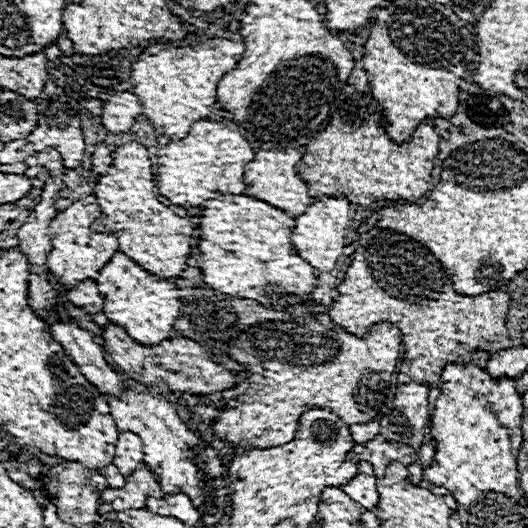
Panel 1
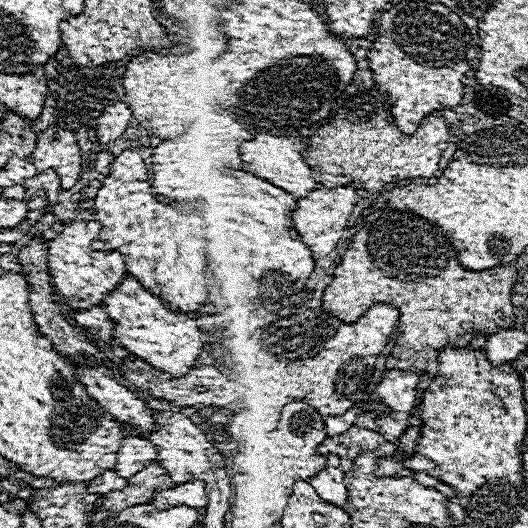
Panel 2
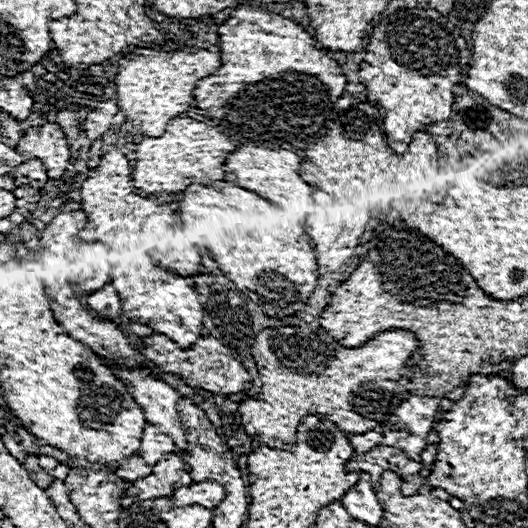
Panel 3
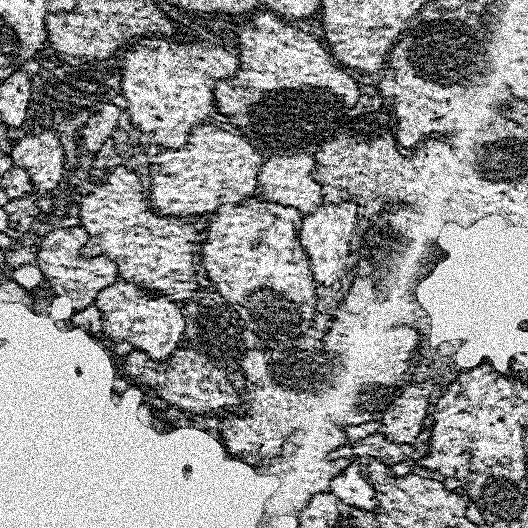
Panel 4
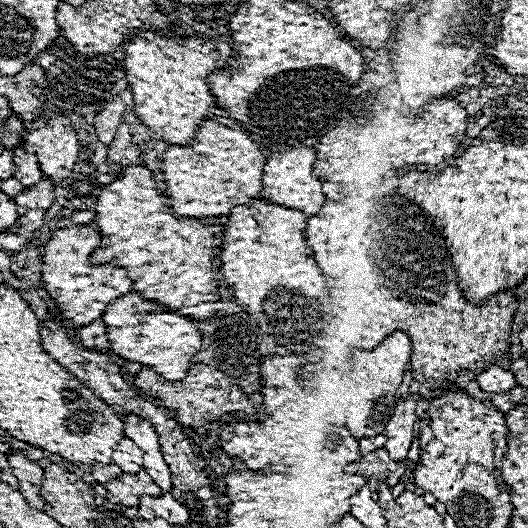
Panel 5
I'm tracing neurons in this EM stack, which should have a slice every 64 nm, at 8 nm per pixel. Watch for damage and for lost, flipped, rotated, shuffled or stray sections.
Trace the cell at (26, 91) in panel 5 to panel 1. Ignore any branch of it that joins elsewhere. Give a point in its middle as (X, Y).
(26, 75)

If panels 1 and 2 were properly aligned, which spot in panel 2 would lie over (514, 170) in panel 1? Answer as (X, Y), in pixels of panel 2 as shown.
(523, 150)

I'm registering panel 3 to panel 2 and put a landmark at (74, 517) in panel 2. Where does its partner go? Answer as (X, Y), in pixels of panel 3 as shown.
(107, 498)

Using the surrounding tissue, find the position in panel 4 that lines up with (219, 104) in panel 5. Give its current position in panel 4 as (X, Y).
(223, 111)

